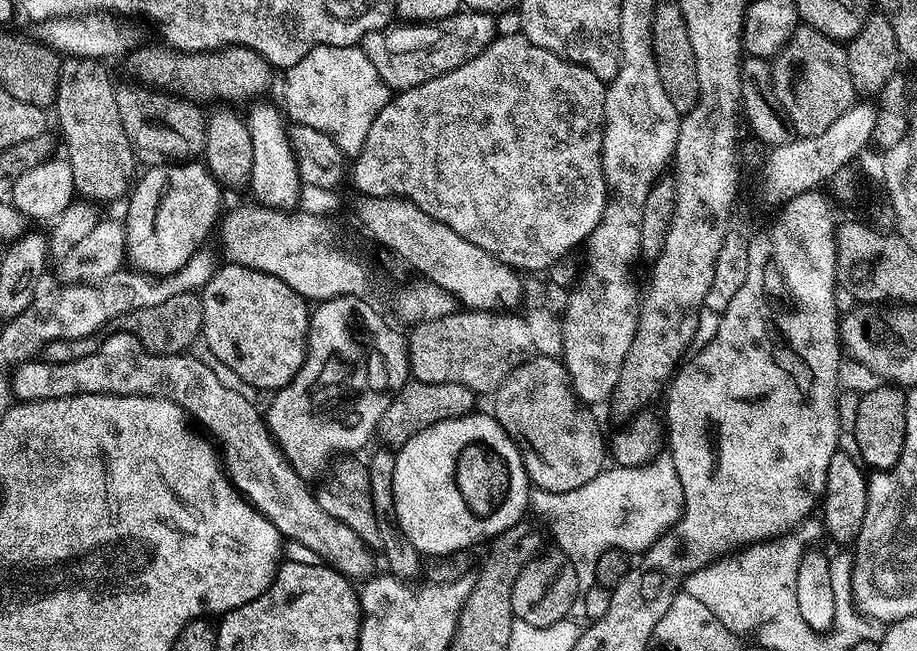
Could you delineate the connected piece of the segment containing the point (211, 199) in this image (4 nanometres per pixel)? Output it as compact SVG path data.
M200 162L158 164L147 171L135 181L127 197L128 213L122 216L124 251L127 263L135 271L169 276L182 270L194 253L205 247L204 239L211 232L213 235L222 216L222 189Z

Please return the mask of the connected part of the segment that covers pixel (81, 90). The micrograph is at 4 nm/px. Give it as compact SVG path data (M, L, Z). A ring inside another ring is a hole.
M67 57L60 66L54 105L54 120L60 123L68 146L66 159L74 174L76 191L81 197L90 197L96 202L123 197L133 183L132 171L138 165L130 138L126 138L126 130L122 130L122 117L118 115L116 101L117 85L112 84L108 66L105 61L94 58Z

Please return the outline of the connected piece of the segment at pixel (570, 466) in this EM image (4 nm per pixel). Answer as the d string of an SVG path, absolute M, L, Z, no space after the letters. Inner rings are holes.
M536 356L525 360L528 368L520 364L516 368L516 376L512 380L504 380L504 392L524 392L516 404L512 404L512 412L504 412L503 428L511 440L520 450L520 457L524 459L524 469L528 472L528 479L535 487L547 492L565 492L578 490L578 486L586 486L590 478L605 471L606 436L600 433L600 424L591 407L585 406L577 400L576 392L572 389L572 379L559 359L552 356Z

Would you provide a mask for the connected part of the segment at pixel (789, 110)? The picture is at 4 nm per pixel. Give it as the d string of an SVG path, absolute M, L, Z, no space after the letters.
M797 26L794 34L790 34L786 46L782 46L782 50L771 61L771 66L774 90L787 115L791 131L797 137L822 133L857 103L858 97L850 82L850 66L845 45L841 41L830 39L818 30L807 26Z

